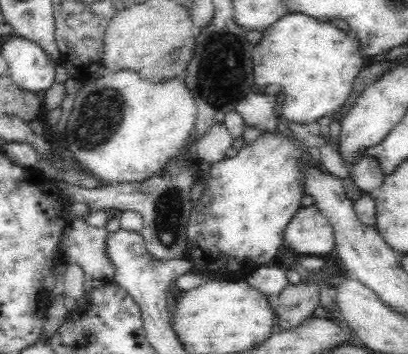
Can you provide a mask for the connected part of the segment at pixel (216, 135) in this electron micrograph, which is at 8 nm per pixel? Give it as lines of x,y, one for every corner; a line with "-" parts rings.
219,118
209,131
195,142
199,162
215,163
225,158
225,152
232,146
233,137

